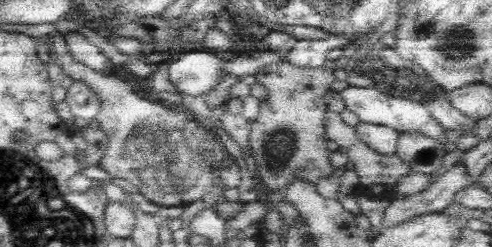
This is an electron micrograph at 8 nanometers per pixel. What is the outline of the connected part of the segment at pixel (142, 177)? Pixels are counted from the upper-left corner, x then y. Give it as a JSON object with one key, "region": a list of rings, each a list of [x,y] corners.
{"region":[[[60,34],[47,35],[42,40],[54,47],[60,65],[72,79],[88,80],[101,101],[99,114],[93,122],[97,130],[106,135],[109,144],[99,168],[113,177],[125,178],[160,207],[182,208],[208,194],[213,182],[212,170],[231,161],[209,120],[195,115],[183,102],[172,103],[175,108],[171,110],[142,99],[124,82],[124,76],[118,78],[112,71],[102,74],[74,62]]]}

